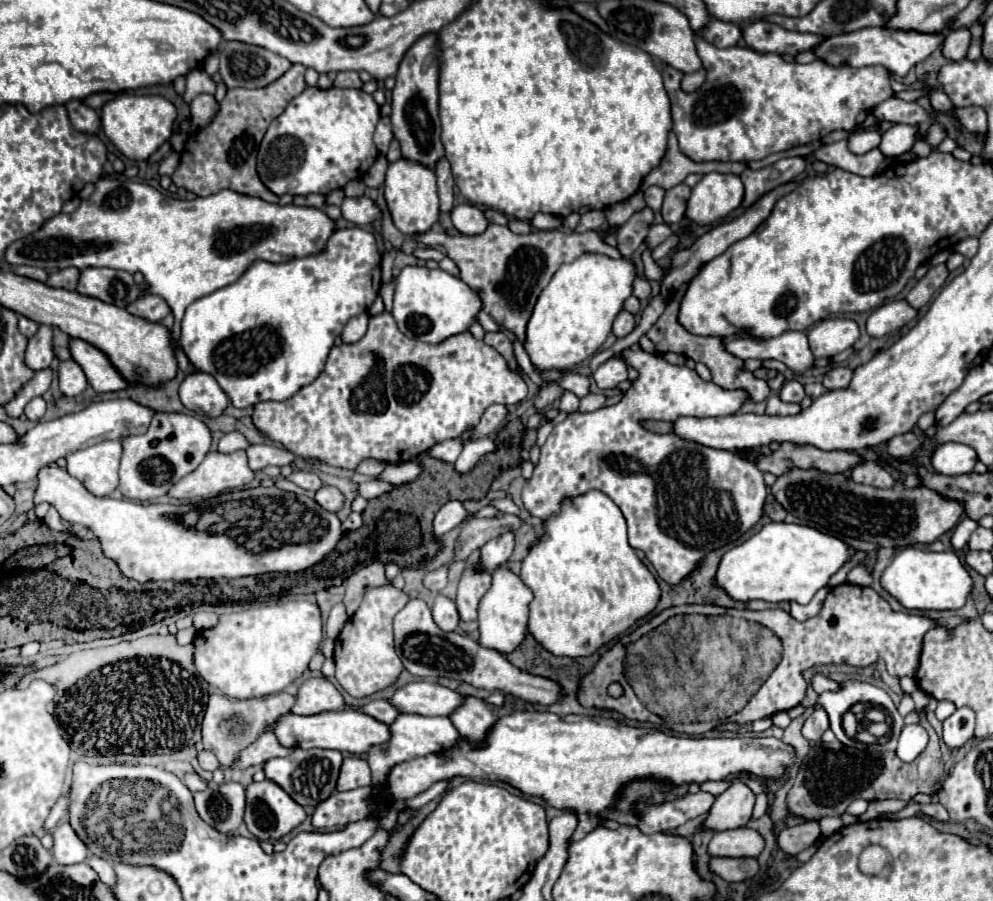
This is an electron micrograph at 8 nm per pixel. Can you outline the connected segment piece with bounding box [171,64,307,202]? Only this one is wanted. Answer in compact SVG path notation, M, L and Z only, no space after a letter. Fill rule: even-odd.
M293 64L289 72L285 72L285 76L277 78L273 84L267 84L265 88L227 90L215 120L205 130L199 130L189 136L185 150L181 154L181 162L171 176L173 184L189 192L195 192L197 196L211 196L213 192L229 188L233 192L255 196L265 202L279 202L279 198L273 192L269 192L259 180L255 170L255 158L267 126L287 108L287 104L297 94L305 90L307 84L303 76L305 76L305 66Z

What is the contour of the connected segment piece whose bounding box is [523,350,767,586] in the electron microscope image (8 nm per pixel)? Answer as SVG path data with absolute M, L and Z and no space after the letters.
M625 350L625 354L627 362L639 372L637 380L631 382L631 388L617 404L595 412L571 412L553 428L541 448L541 458L531 480L525 482L523 504L533 516L549 518L561 512L567 498L581 496L589 490L601 490L621 508L629 526L629 544L645 552L647 560L669 586L677 586L689 580L693 570L697 570L711 550L735 542L759 522L767 498L767 486L763 482L763 472L735 452L717 452L715 448L689 444L689 440L677 440L673 434L655 434L649 432L643 422L674 421L680 416L729 416L747 400L747 394L743 390L729 392L713 382L705 382L695 370L673 366L659 354L647 354L643 350Z

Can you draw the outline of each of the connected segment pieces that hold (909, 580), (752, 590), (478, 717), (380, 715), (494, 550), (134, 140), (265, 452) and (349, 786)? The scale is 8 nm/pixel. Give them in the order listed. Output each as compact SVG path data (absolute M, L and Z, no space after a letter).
M909 546L899 550L893 562L885 568L881 586L909 610L957 610L965 606L973 592L973 578L953 550L927 552Z
M769 522L761 528L761 532L731 548L721 558L715 582L727 590L731 598L741 602L795 600L799 604L807 604L817 590L829 586L829 578L841 570L855 556L855 552L857 550L847 542L831 534L823 534L811 526Z
M469 696L467 702L449 718L459 734L473 744L473 748L483 748L485 740L489 738L489 728L497 724L497 716L491 712L487 702L475 696Z
M373 700L359 710L385 724L393 724L393 720L397 720L397 716L401 716L401 712L397 712L397 708L393 708L393 704L389 704L387 700Z
M501 534L495 540L489 540L483 548L481 548L481 568L477 570L485 570L485 572L493 572L495 568L499 568L501 564L505 564L509 560L513 552L513 534Z
M123 92L103 106L101 122L107 138L129 158L129 160L149 160L173 134L177 120L177 108L163 96L143 96Z
M257 444L257 446L249 446L247 448L247 458L249 458L249 468L253 468L253 472L263 470L265 466L289 466L295 464L297 456L275 448L275 446L265 446L265 444Z
M347 756L341 764L337 790L355 790L369 784L371 784L371 772L367 760L361 756Z

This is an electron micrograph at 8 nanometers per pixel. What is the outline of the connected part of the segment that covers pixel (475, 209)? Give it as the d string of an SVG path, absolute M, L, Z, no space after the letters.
M475 204L455 206L451 210L451 222L465 236L477 236L477 234L485 232L485 228L489 226L487 218L483 216L483 210Z

